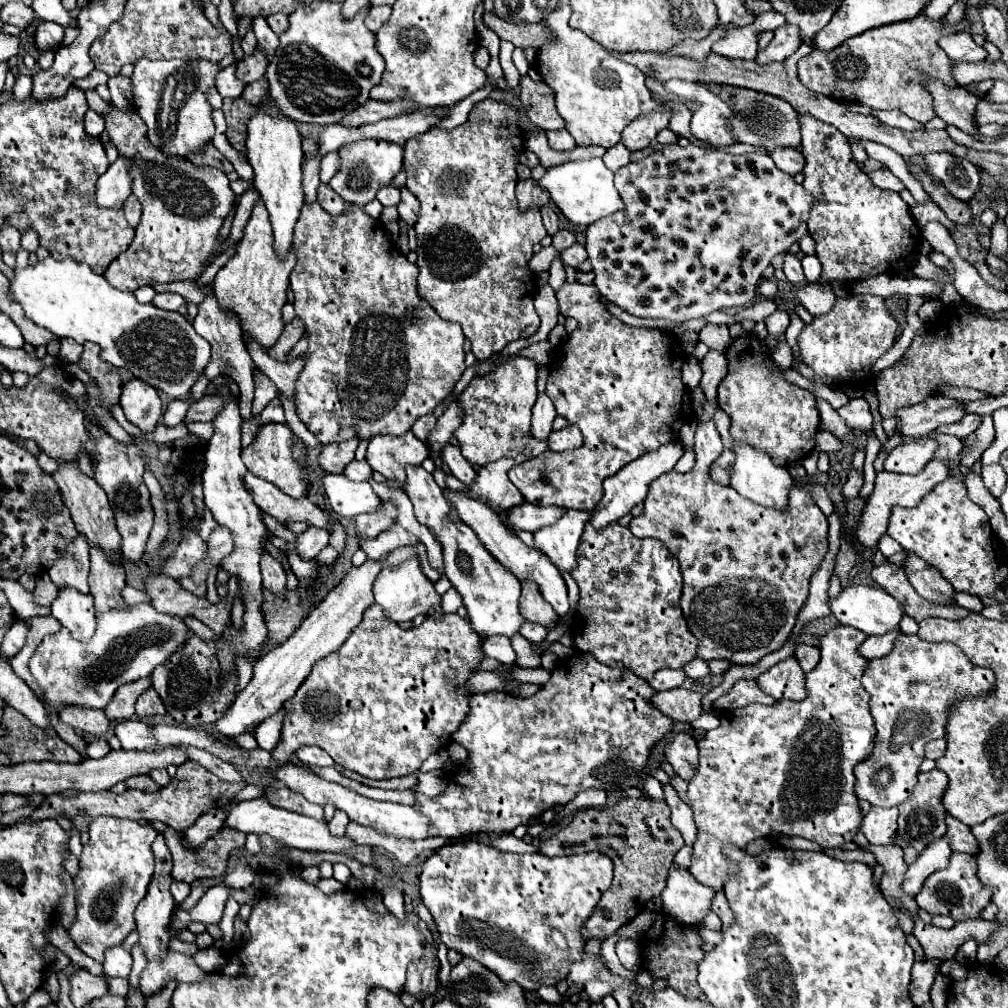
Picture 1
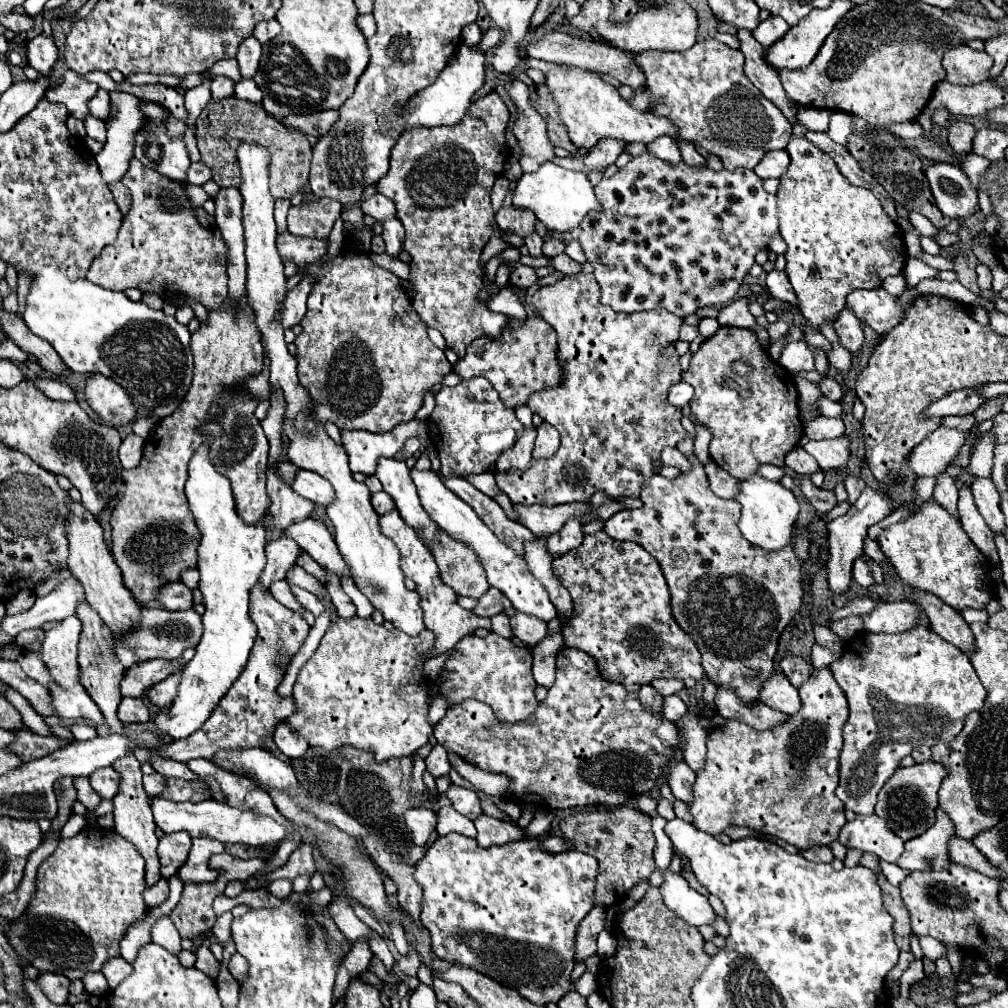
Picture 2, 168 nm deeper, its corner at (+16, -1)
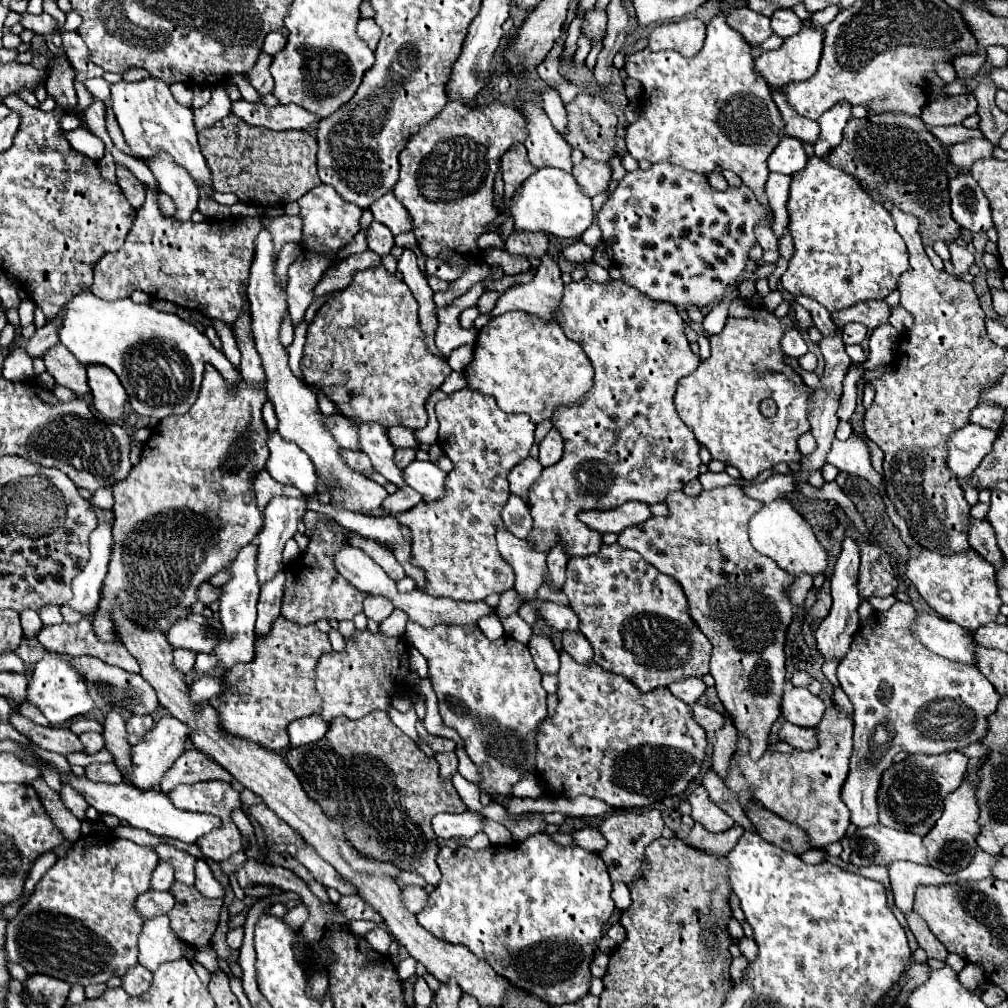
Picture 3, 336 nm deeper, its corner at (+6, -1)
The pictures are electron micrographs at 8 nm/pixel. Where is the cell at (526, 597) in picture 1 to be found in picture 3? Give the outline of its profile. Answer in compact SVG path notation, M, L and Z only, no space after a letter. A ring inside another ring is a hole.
M532 636L528 648L534 658L536 670L540 674L558 674L558 668L560 668L558 650L552 646L550 640L546 640L544 636Z

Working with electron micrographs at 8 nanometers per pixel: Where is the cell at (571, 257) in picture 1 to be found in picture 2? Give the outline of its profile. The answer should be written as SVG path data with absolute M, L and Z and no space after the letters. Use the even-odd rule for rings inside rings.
M558 254L558 256L554 256L554 258L552 258L552 266L554 266L556 270L568 274L568 276L580 272L580 264L574 262L568 254Z

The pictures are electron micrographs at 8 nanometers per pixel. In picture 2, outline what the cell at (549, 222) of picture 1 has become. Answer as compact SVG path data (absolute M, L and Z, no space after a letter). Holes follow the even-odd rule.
M530 232L526 238L526 248L532 256L542 256L542 238L536 232Z

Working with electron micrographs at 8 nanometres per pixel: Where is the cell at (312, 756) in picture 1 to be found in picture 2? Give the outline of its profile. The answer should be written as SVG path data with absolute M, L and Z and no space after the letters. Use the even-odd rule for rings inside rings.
M278 724L274 730L274 742L280 748L282 754L286 754L290 760L292 758L302 758L308 750L308 742L302 736L296 736L286 724Z

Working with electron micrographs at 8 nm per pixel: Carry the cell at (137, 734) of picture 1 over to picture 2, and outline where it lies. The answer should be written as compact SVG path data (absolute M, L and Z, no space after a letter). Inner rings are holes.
M68 616L60 620L52 630L46 632L46 638L42 644L42 656L44 656L44 662L48 664L48 670L52 672L52 678L56 680L56 684L52 684L50 688L52 706L60 718L88 718L94 722L98 736L108 736L110 728L104 720L104 714L100 712L100 708L94 704L94 700L88 696L88 692L78 682L78 662L76 662L78 636L80 636L80 620L76 616Z

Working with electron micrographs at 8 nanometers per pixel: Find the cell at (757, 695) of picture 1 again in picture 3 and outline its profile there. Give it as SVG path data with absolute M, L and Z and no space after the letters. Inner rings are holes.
M784 722L778 736L780 736L780 740L788 742L796 750L814 750L818 746L818 738L816 738L814 728L798 728L790 722Z

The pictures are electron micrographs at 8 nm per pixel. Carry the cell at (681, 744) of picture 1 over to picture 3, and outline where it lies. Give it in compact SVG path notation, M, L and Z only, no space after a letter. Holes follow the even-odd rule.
M698 786L694 794L688 798L688 802L692 804L692 820L702 824L708 832L724 832L734 826L734 820L714 802L710 802L704 786Z

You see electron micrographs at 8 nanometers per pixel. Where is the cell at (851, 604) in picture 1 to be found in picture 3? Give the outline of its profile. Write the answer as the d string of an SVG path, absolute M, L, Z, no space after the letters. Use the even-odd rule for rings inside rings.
M918 614L914 634L932 652L960 664L976 664L976 642L970 632L936 614Z

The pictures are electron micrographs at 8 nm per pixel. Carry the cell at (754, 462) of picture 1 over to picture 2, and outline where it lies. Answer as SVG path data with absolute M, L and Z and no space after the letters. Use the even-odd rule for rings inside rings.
M752 474L750 478L738 482L738 494L736 502L742 506L742 516L740 516L740 532L742 536L764 548L764 550L780 550L784 544L790 542L792 538L792 524L798 516L798 502L790 490L786 490L780 482L770 482L760 474Z

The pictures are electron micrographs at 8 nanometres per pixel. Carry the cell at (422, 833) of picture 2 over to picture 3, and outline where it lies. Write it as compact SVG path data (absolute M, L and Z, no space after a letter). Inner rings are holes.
M466 810L464 814L440 814L434 816L432 828L438 838L462 838L468 840L484 830L484 814Z

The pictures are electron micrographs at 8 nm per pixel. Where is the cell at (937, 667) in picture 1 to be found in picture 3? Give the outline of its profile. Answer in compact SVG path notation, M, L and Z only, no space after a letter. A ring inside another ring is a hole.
M896 602L886 612L876 612L860 624L862 632L854 634L846 658L838 664L838 680L846 696L850 698L854 712L854 752L850 758L850 774L842 788L842 800L850 810L850 822L858 828L866 828L878 822L876 792L882 772L892 764L894 754L942 754L960 750L978 742L988 732L988 716L996 712L1000 694L972 664L950 662L930 652L914 634L912 624L916 610L912 604Z

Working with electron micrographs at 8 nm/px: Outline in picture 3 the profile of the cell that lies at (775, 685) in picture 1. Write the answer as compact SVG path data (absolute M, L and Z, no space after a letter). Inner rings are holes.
M788 688L782 696L782 712L790 724L816 728L824 716L824 710L824 702L802 688Z

